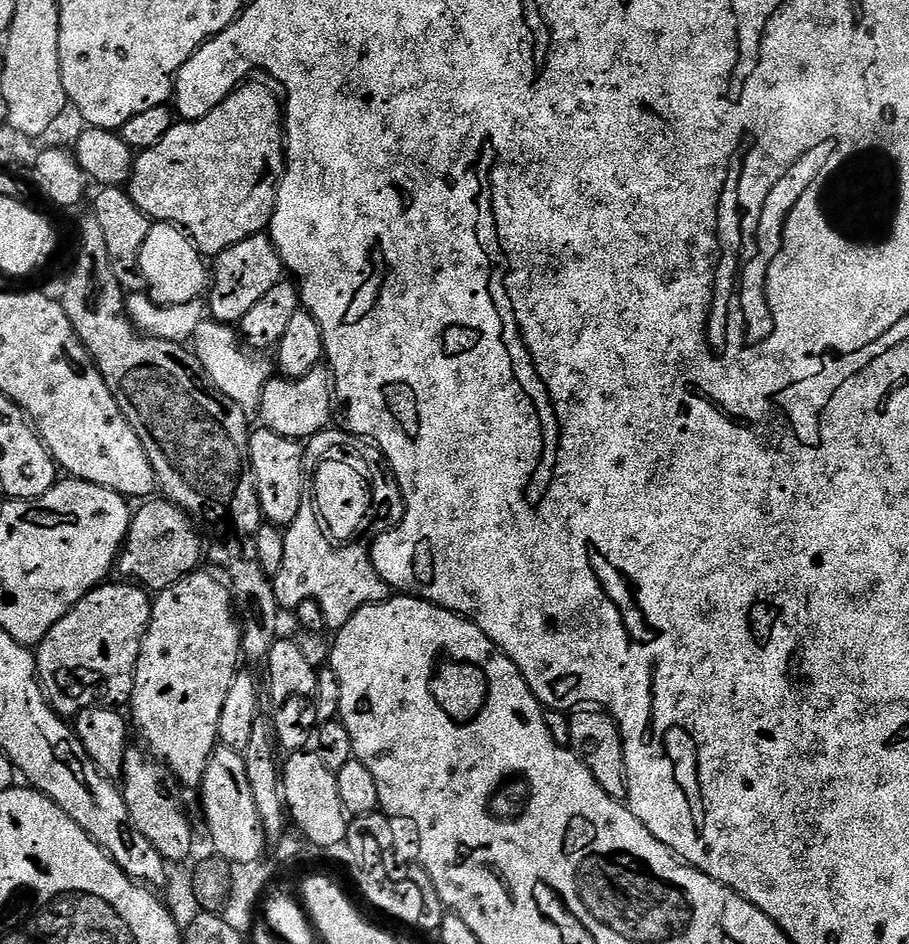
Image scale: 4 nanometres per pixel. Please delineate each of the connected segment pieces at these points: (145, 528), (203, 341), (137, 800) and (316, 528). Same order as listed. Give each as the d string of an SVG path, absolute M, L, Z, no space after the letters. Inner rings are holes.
M167 498L156 499L141 503L144 505L133 511L132 521L128 523L128 537L118 557L118 572L120 568L124 575L121 577L131 578L141 588L159 594L201 567L202 544L200 548L200 536L196 533L193 517Z
M211 318L204 319L196 327L195 340L196 357L202 362L204 372L213 386L222 390L222 394L226 394L226 398L234 398L234 402L238 402L238 406L242 406L242 410L249 418L255 417L260 411L260 395L264 389L264 383L270 379L267 362L259 360L256 357L259 355L242 347L235 327L219 323ZM239 343L242 349L240 349Z
M129 747L124 759L122 791L128 820L134 822L134 826L146 838L146 842L150 842L165 861L187 860L192 856L192 824L188 821L183 806L172 797L172 771L164 765L163 760L156 759L143 747L140 748Z
M302 511L298 514L298 518L294 518L294 522L286 525L284 545L286 554L282 554L282 570L278 570L278 574L274 577L276 602L281 609L295 610L302 602L313 600L318 602L318 606L322 606L322 614L326 618L328 628L339 630L344 628L346 622L350 622L350 618L354 618L354 614L358 614L358 610L362 610L367 604L380 604L383 600L389 599L390 589L373 566L369 549L337 546L330 539L315 511Z

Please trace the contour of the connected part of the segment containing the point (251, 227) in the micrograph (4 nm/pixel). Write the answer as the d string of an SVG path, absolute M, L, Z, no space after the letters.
M245 82L234 89L218 106L214 106L214 110L210 110L210 114L197 120L181 119L173 123L172 129L166 134L166 138L162 138L162 142L158 142L158 146L143 149L133 159L132 176L126 185L128 197L132 199L134 206L138 206L138 210L145 212L153 221L165 220L168 224L181 224L185 228L181 229L187 233L192 243L208 258L219 256L221 252L225 252L230 246L246 238L261 235L271 225L272 215L276 209L276 189L280 183L280 177L286 171L286 116L282 111L281 97L279 100L264 84L252 83Z

